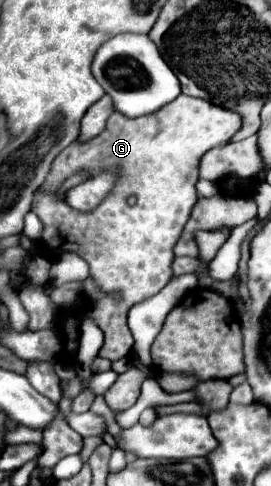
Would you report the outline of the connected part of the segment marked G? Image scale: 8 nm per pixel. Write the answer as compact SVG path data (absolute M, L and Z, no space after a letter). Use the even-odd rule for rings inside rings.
M178 95L160 111L136 119L112 113L100 135L84 143L76 139L54 159L46 181L32 201L32 213L36 213L44 225L40 243L48 249L48 255L60 255L64 251L80 255L90 265L90 277L100 291L122 293L122 301L112 301L112 297L102 297L98 301L78 299L70 307L62 307L64 313L58 323L64 337L62 361L76 359L80 325L86 315L104 331L100 357L114 363L130 355L134 339L126 325L128 309L156 295L170 279L172 249L198 199L194 187L198 181L198 161L208 149L228 143L238 129L240 115L224 111L204 99ZM80 169L86 169L90 177L104 171L116 171L114 189L92 211L76 211L56 193L62 189L64 181ZM132 193L138 197L134 207L126 203L126 197Z

